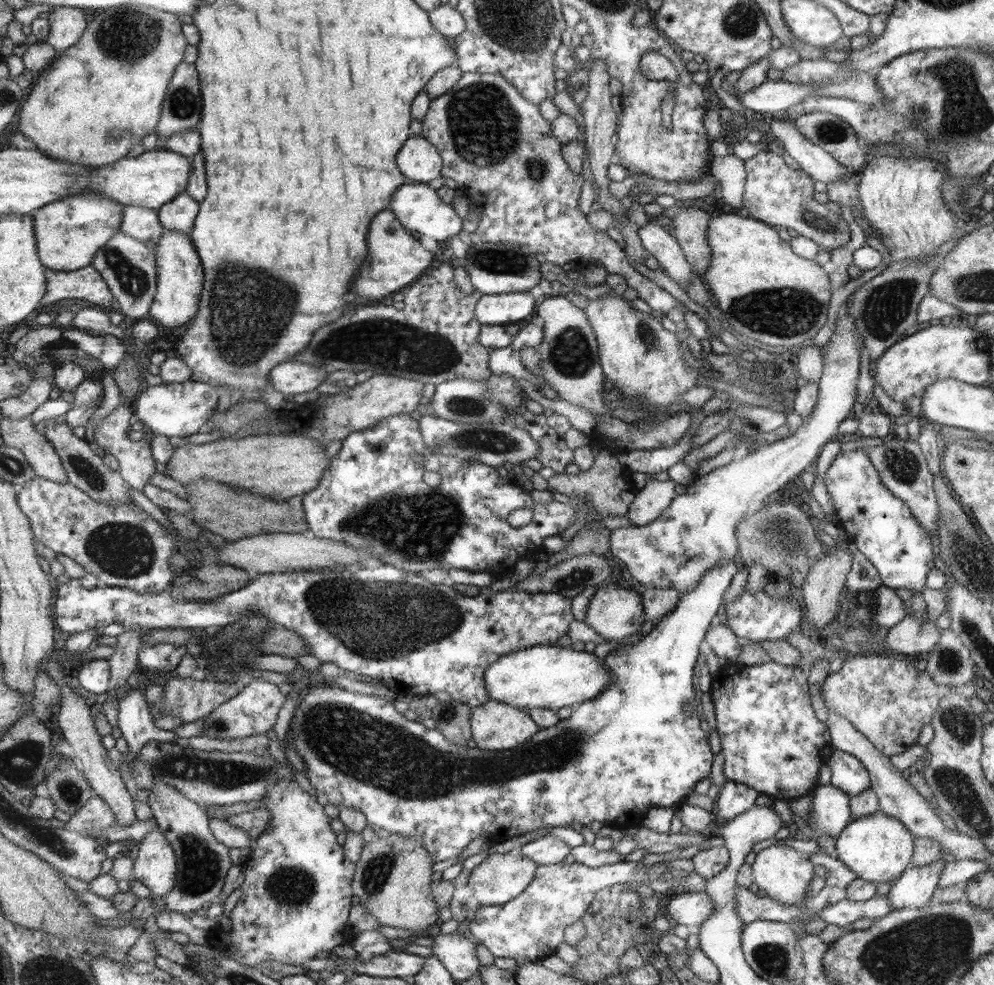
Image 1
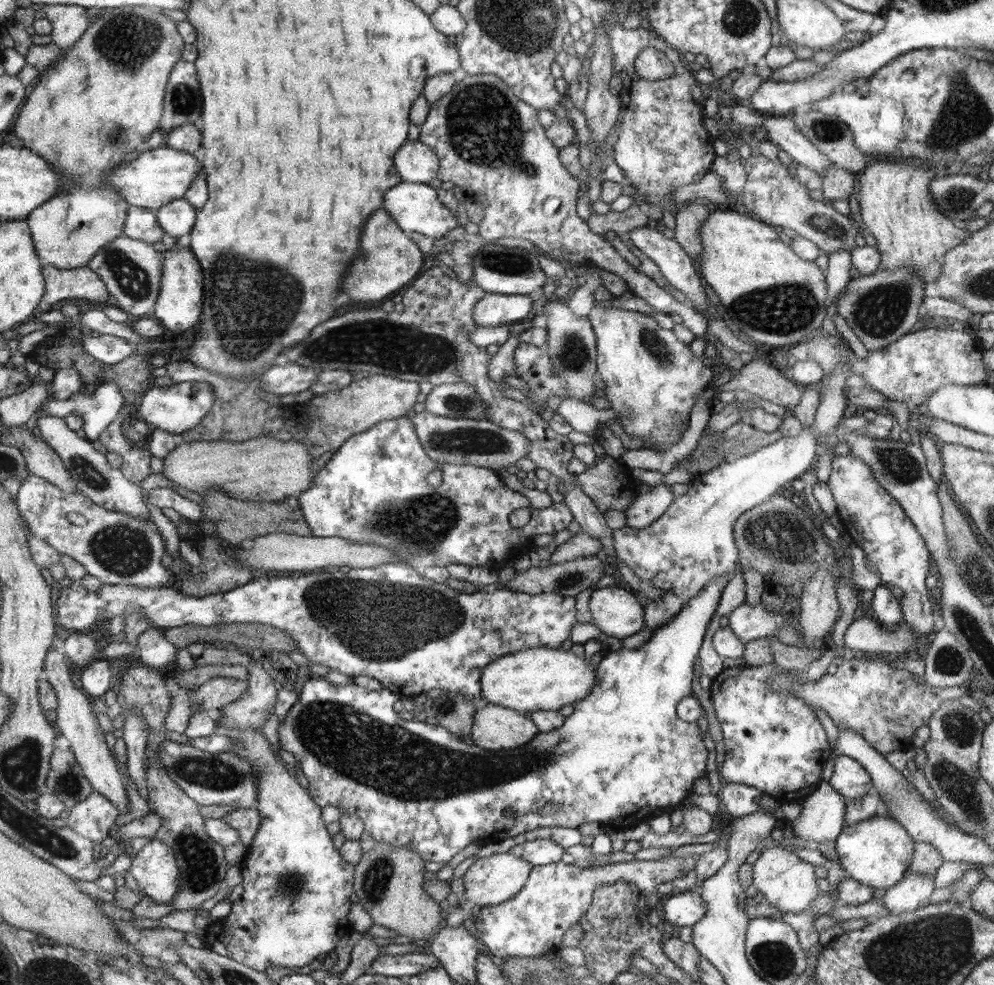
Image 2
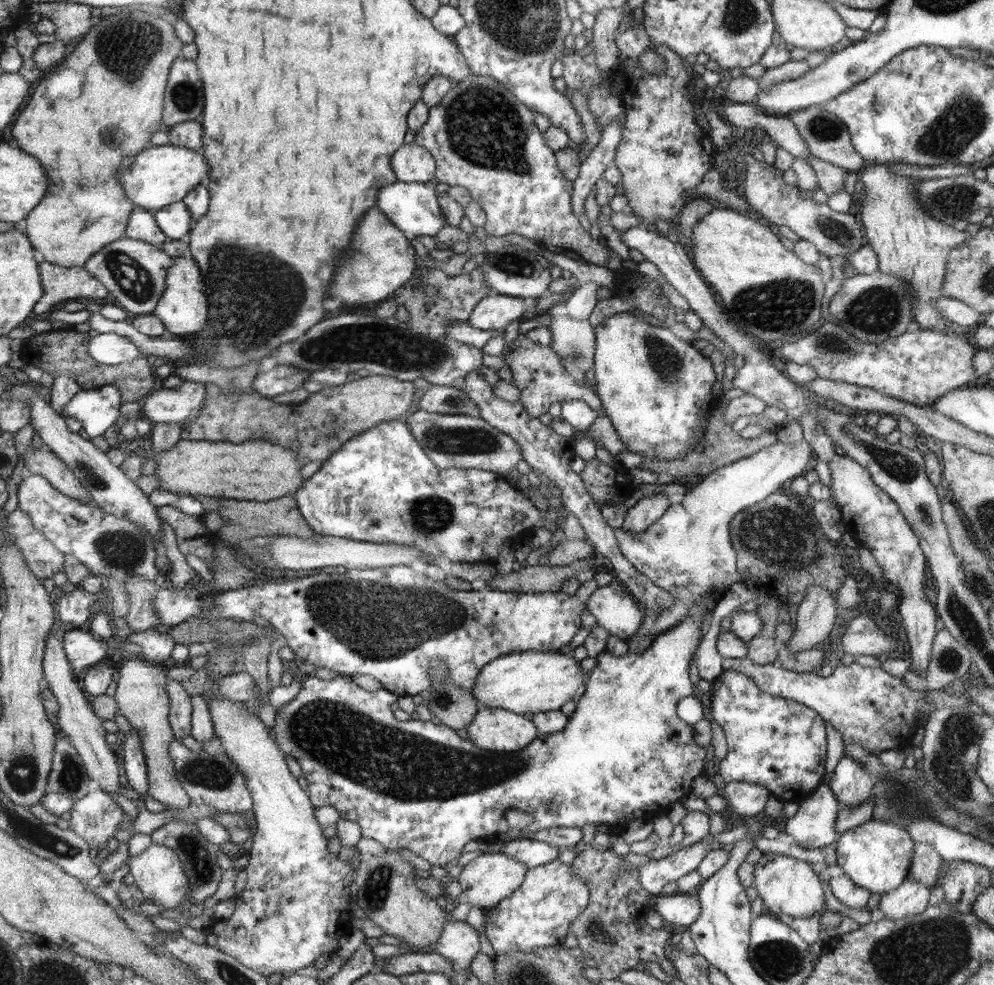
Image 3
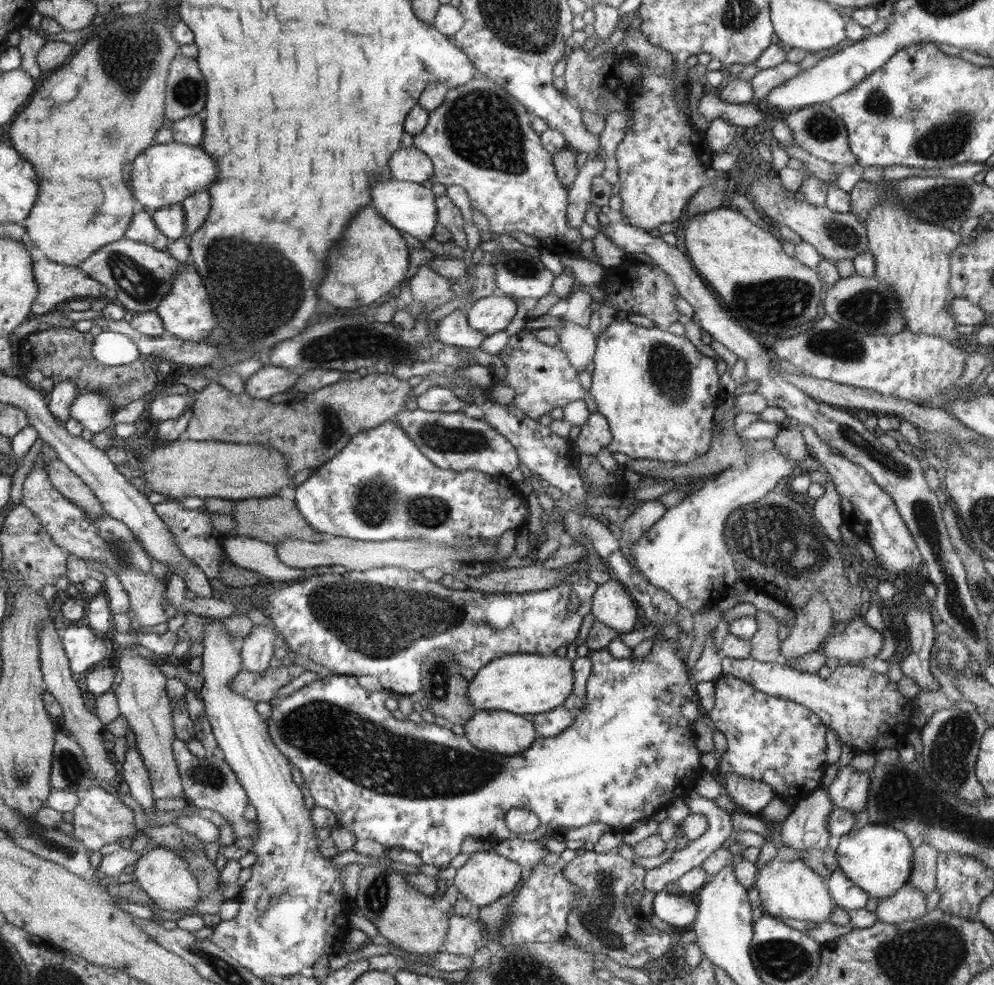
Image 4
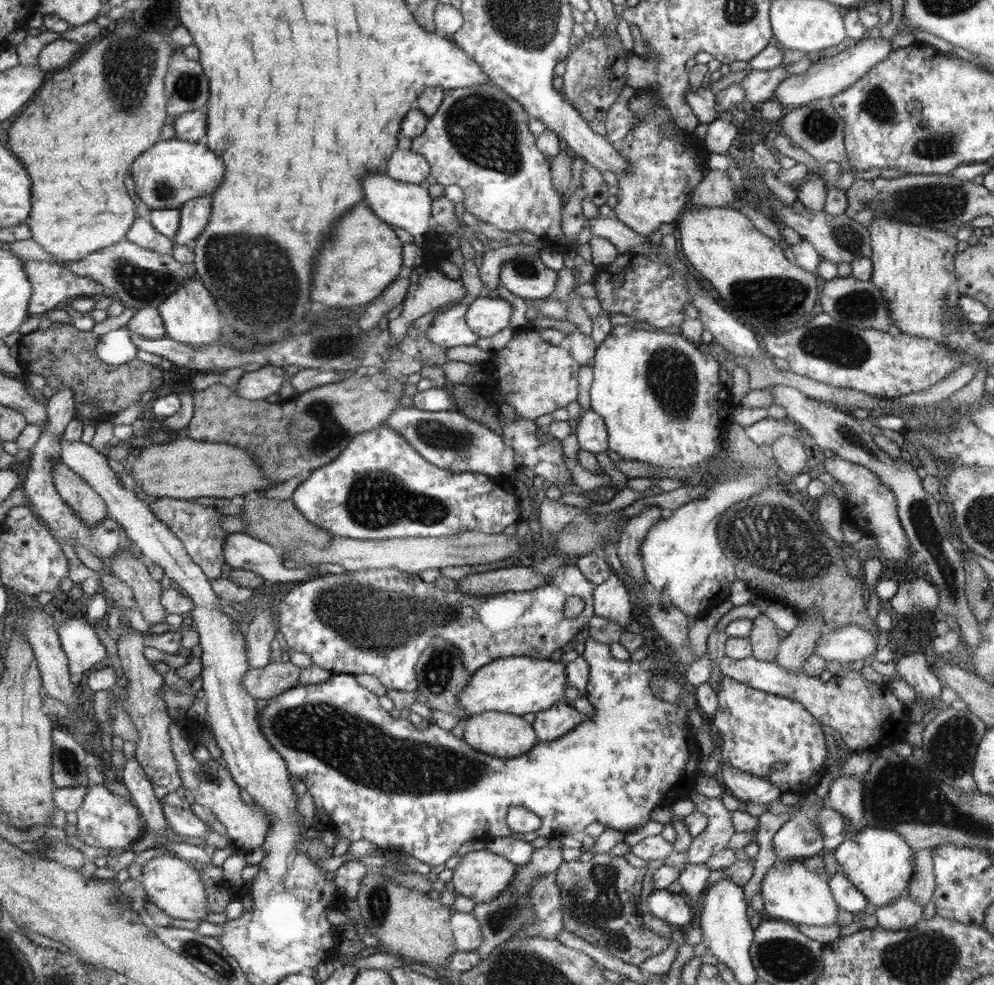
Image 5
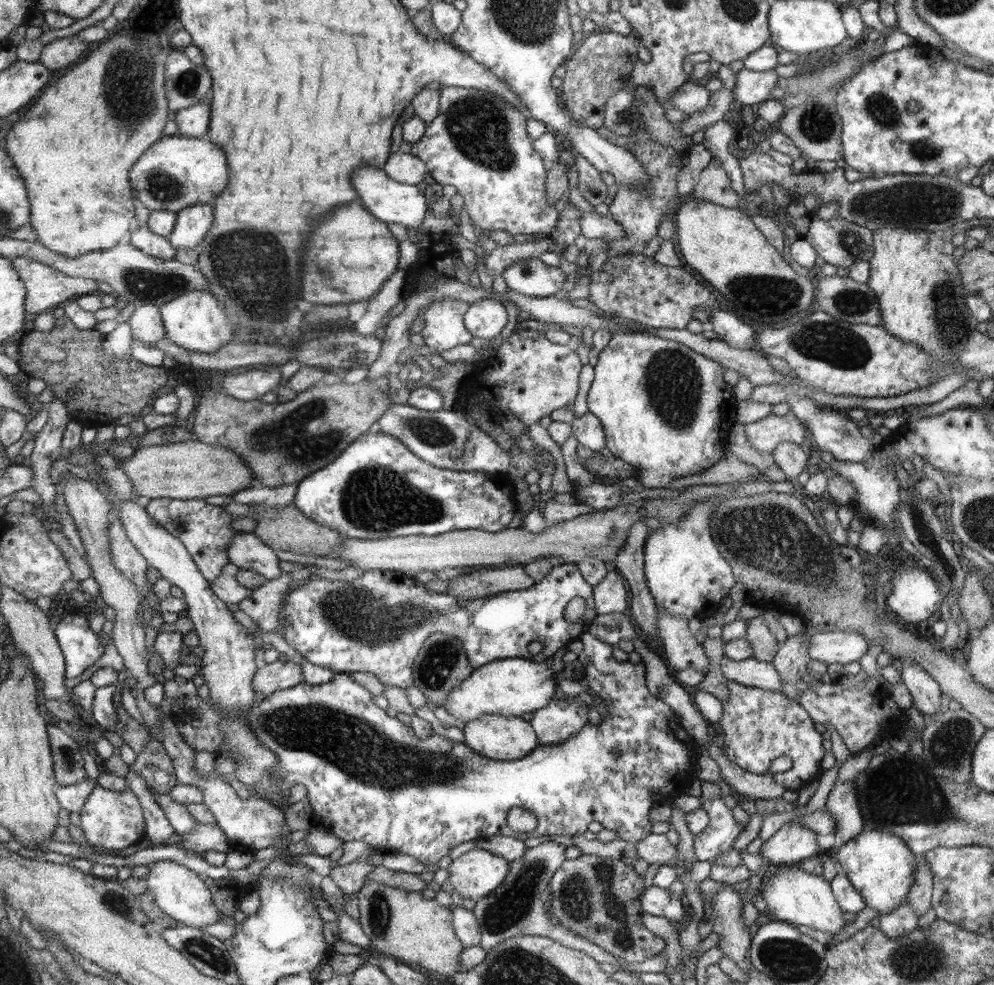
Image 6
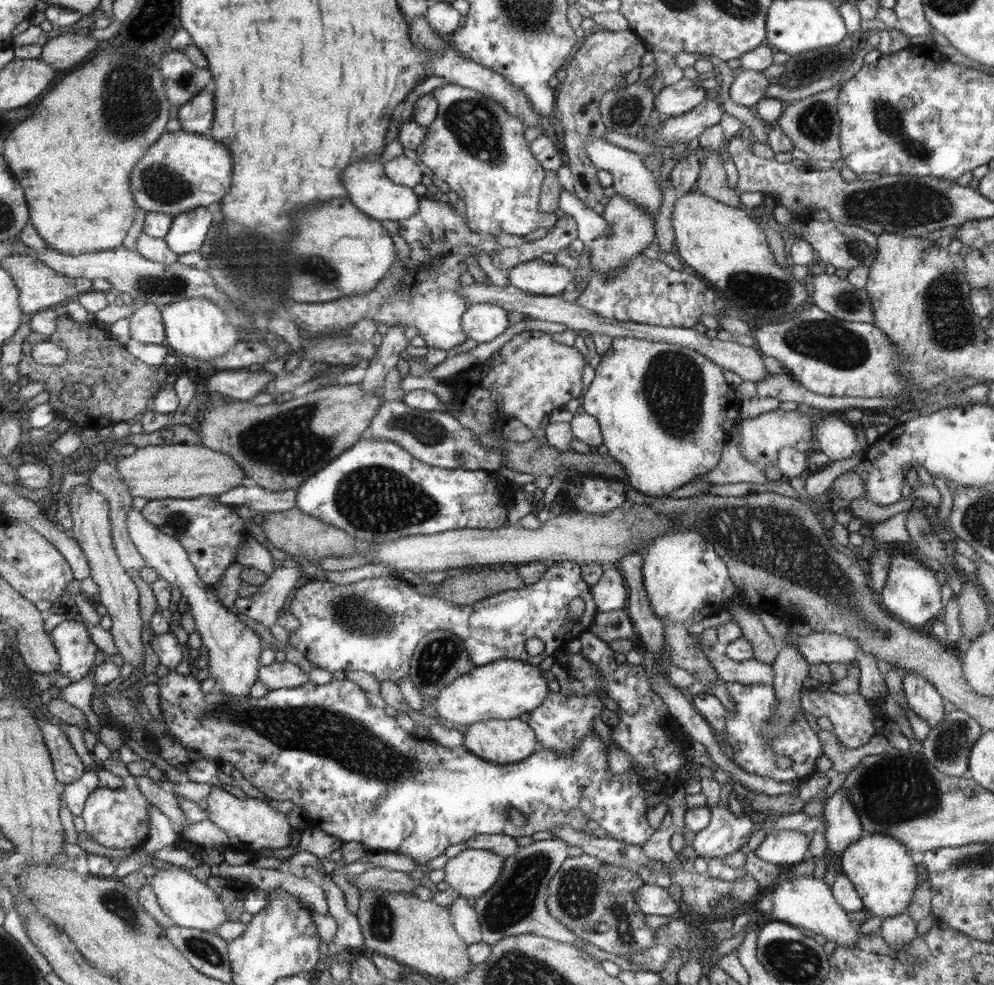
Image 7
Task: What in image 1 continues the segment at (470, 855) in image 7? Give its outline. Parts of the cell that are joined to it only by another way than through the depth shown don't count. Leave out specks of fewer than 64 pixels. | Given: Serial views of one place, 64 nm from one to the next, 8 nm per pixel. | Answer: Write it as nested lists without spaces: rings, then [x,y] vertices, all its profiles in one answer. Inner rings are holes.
[[[492,853],[487,856],[479,865],[471,870],[468,885],[474,889],[473,903],[481,907],[491,905],[506,905],[523,895],[531,882],[535,879],[538,865],[536,861],[527,856],[514,853]]]

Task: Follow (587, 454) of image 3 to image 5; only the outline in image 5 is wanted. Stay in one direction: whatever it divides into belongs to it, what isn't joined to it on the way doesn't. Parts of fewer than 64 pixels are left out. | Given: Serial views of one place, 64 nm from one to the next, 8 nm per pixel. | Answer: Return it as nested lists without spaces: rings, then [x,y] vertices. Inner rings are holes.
[[[588,413],[577,422],[574,434],[578,437],[580,449],[597,455],[607,453],[607,427],[601,417]]]

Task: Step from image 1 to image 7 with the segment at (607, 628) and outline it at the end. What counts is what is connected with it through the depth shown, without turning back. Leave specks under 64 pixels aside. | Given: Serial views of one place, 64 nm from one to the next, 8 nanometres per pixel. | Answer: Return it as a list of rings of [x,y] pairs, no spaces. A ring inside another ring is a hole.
[[[616,565],[604,567],[600,580],[590,587],[590,592],[599,612],[623,610],[626,606],[625,580]]]

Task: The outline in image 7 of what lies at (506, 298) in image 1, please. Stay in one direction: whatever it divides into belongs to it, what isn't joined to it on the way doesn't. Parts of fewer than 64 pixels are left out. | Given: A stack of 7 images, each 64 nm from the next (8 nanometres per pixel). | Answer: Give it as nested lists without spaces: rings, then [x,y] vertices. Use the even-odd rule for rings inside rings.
[[[473,304],[463,315],[463,331],[478,343],[494,340],[508,327],[508,311],[495,304]]]

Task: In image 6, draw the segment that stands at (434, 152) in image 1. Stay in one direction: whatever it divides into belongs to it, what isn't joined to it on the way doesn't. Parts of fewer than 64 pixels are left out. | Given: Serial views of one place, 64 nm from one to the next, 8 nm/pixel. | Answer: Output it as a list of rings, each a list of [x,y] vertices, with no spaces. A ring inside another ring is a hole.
[[[398,151],[392,153],[383,168],[392,180],[402,184],[420,184],[427,174],[427,164],[419,156]]]

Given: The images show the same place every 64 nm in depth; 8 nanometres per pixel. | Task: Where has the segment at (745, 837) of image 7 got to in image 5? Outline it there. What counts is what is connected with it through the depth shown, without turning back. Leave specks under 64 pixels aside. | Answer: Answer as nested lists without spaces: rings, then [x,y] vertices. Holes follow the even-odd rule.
[[[692,793],[692,796],[689,796],[689,798],[692,798],[692,802],[694,802],[694,806],[696,806],[698,812],[706,814],[708,817],[708,824],[696,838],[693,838],[692,845],[686,852],[686,857],[684,857],[684,861],[681,864],[676,864],[674,867],[664,865],[654,871],[652,874],[652,884],[654,885],[654,889],[668,889],[673,882],[679,880],[680,873],[685,867],[692,866],[692,864],[705,864],[712,855],[728,848],[728,841],[736,831],[734,830],[734,822],[732,822],[731,812],[724,806],[721,799],[706,798],[706,796],[702,796],[702,794],[698,793]]]

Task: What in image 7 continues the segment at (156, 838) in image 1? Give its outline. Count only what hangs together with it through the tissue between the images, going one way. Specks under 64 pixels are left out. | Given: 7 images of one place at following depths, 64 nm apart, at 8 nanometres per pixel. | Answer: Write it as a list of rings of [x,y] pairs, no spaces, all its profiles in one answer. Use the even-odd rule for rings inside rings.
[[[172,864],[168,868],[158,869],[148,880],[158,905],[177,926],[215,933],[218,932],[220,925],[229,921],[228,913],[218,894],[212,890],[210,885],[198,880],[184,867]]]

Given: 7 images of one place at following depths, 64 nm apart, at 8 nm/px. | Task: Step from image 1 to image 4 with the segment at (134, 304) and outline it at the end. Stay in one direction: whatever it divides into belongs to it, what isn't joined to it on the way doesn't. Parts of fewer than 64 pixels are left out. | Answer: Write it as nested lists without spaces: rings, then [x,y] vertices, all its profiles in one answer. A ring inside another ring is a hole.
[[[117,240],[100,248],[83,263],[78,264],[89,277],[100,281],[106,288],[116,290],[116,302],[134,314],[155,310],[167,298],[173,286],[173,278],[179,274],[184,263],[172,258],[167,251],[135,240]]]

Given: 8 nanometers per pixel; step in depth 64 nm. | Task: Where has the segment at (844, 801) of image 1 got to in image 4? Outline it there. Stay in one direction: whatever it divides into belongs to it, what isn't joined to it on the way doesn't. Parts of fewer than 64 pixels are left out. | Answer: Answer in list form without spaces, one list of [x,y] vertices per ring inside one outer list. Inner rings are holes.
[[[817,788],[808,799],[797,801],[794,806],[782,824],[780,843],[793,848],[800,857],[812,848],[825,850],[830,842],[826,818],[834,807],[830,793]]]

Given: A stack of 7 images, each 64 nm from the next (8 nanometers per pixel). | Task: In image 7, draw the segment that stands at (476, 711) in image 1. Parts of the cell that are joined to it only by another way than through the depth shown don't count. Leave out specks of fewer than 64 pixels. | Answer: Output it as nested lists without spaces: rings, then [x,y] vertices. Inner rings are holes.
[[[486,719],[467,726],[464,747],[476,756],[496,764],[519,763],[540,748],[534,729],[520,719]]]

